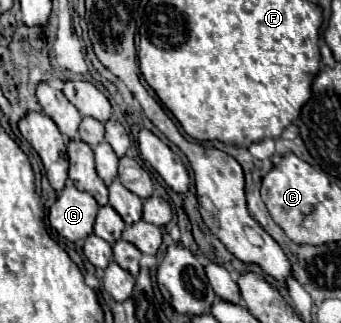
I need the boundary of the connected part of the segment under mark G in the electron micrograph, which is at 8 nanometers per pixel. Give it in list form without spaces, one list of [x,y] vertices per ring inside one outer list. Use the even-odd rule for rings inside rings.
[[[72,183],[64,187],[56,203],[50,207],[50,225],[68,241],[86,239],[92,233],[98,203],[92,195],[78,191]]]

